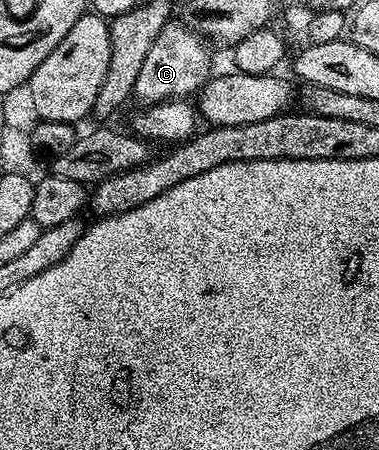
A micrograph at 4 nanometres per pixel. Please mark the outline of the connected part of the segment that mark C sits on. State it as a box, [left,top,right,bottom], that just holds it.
[133,21,211,105]

